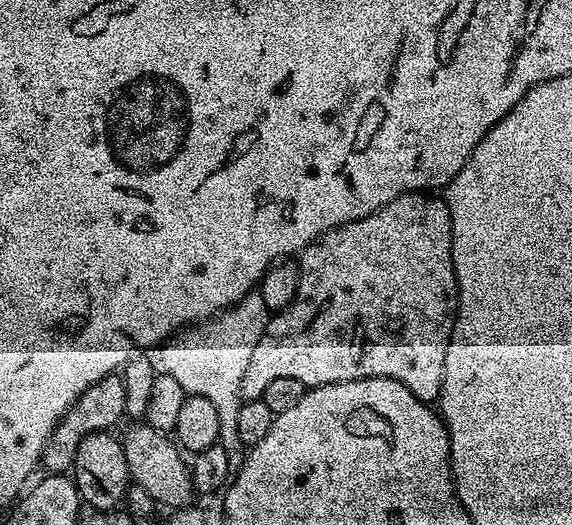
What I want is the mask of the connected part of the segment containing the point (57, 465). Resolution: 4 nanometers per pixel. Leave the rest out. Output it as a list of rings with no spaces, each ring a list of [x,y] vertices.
[[[115,373],[104,377],[96,385],[84,389],[74,404],[66,410],[62,420],[52,429],[52,437],[42,450],[41,466],[49,474],[64,475],[74,466],[76,449],[80,449],[80,441],[97,431],[110,431],[114,429],[126,415],[126,398],[124,397],[124,381],[121,374]]]

